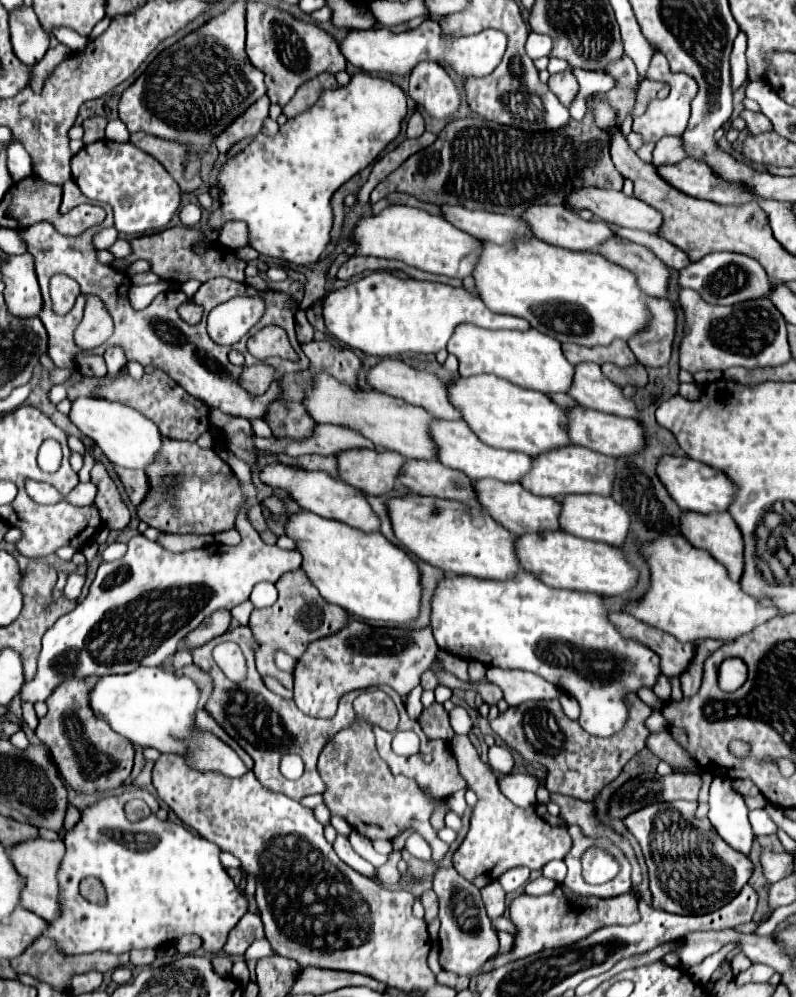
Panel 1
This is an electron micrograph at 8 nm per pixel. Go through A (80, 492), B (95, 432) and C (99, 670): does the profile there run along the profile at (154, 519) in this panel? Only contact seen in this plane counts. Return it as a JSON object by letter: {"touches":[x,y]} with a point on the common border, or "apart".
{"A":"apart","B":{"touches":[157,456]},"C":{"touches":[239,484]}}

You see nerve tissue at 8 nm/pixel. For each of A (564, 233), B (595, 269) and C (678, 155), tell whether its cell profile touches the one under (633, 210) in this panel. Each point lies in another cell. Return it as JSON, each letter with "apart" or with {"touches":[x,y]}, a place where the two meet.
{"A":{"touches":[606,222]},"B":"apart","C":"apart"}

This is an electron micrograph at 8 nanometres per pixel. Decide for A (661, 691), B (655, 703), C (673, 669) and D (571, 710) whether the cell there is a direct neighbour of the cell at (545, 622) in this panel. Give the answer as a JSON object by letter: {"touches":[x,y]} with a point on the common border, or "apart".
{"A":{"touches":[657,681]},"B":{"touches":[643,688]},"C":{"touches":[637,640]},"D":{"touches":[576,700]}}

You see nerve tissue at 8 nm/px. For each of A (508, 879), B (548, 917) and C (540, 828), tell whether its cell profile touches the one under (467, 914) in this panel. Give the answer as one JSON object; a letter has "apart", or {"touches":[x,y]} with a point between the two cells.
{"A":"apart","B":{"touches":[483,964]},"C":{"touches":[465,878]}}

